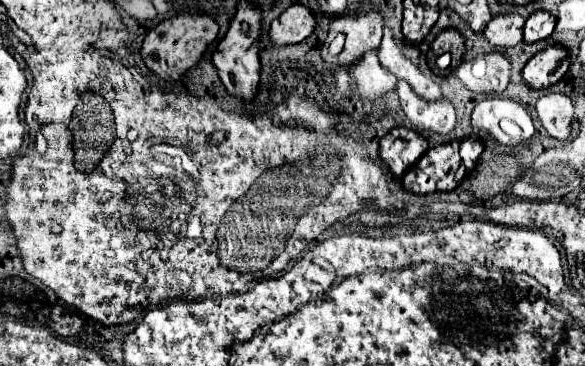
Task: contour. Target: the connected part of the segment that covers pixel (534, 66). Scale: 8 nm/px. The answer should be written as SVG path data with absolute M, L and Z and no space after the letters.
M551 45L529 59L523 69L523 79L533 89L547 89L567 73L569 65L567 49L563 45Z

